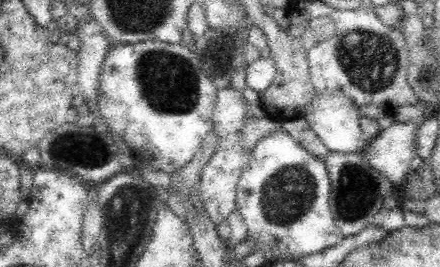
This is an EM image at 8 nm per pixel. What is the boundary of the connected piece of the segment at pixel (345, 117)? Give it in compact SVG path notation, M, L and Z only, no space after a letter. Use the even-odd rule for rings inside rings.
M317 95L304 114L310 129L329 152L349 154L360 150L360 111L352 99L340 95Z

